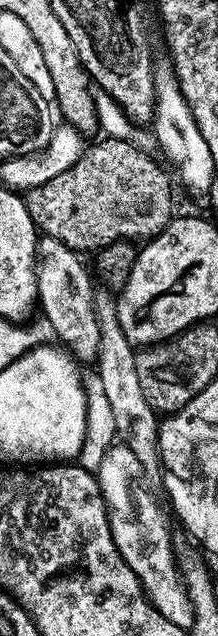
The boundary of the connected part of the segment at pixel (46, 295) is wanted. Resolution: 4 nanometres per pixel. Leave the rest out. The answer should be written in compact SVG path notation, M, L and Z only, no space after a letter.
M43 235L37 243L37 281L39 282L39 302L42 318L49 321L49 325L53 325L55 330L55 339L66 350L74 353L80 360L91 359L98 360L99 346L101 345L101 329L97 321L97 313L95 312L95 296L93 294L93 286L91 287L91 279L87 276L87 267L82 263L80 252L74 251L69 245L65 245L61 241L57 241L53 237Z

